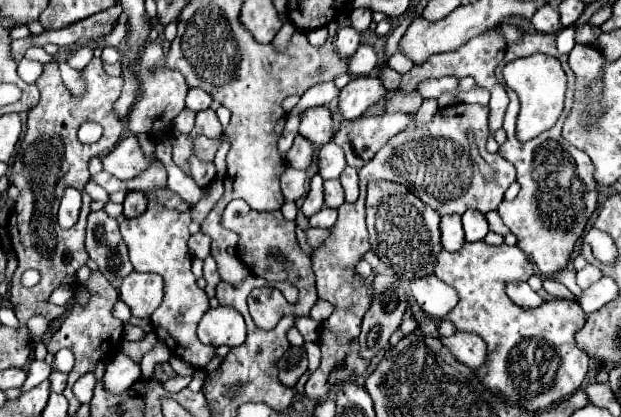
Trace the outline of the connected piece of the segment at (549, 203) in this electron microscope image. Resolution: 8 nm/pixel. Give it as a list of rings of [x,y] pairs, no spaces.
[[[505,88],[511,103],[503,121],[507,141],[499,147],[499,153],[503,159],[515,165],[521,191],[513,201],[503,201],[497,211],[511,233],[517,235],[517,245],[531,257],[541,275],[549,277],[567,267],[575,243],[581,239],[591,215],[597,209],[599,191],[597,181],[593,179],[593,163],[583,151],[561,137],[563,117],[551,131],[543,133],[531,143],[519,143],[515,128],[520,102],[515,91]]]

